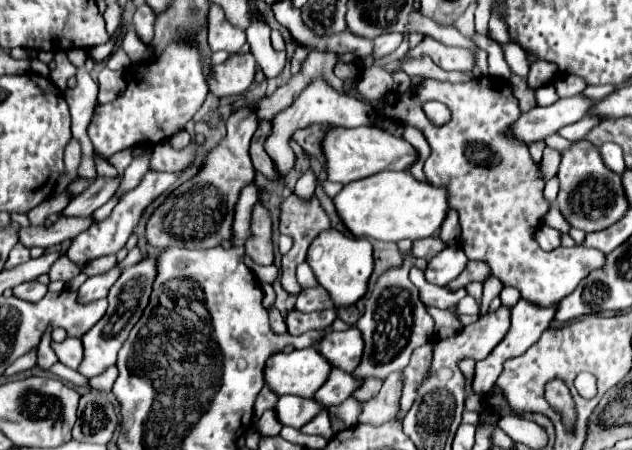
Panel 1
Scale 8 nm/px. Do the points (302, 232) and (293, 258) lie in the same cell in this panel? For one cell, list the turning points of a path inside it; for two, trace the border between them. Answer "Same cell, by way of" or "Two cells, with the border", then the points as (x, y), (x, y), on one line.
Same cell, by way of (292, 257)

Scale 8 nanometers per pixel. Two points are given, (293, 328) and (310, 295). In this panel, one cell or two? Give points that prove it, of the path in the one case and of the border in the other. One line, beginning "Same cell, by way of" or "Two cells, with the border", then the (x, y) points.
Two cells, with the border (295, 309), (302, 311), (303, 313), (314, 313), (315, 311), (321, 312), (322, 310), (327, 310), (331, 309), (331, 307), (335, 307)

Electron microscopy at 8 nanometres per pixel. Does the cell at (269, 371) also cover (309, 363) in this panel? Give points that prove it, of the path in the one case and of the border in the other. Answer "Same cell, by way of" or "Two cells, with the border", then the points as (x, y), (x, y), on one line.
Same cell, by way of (289, 364)

